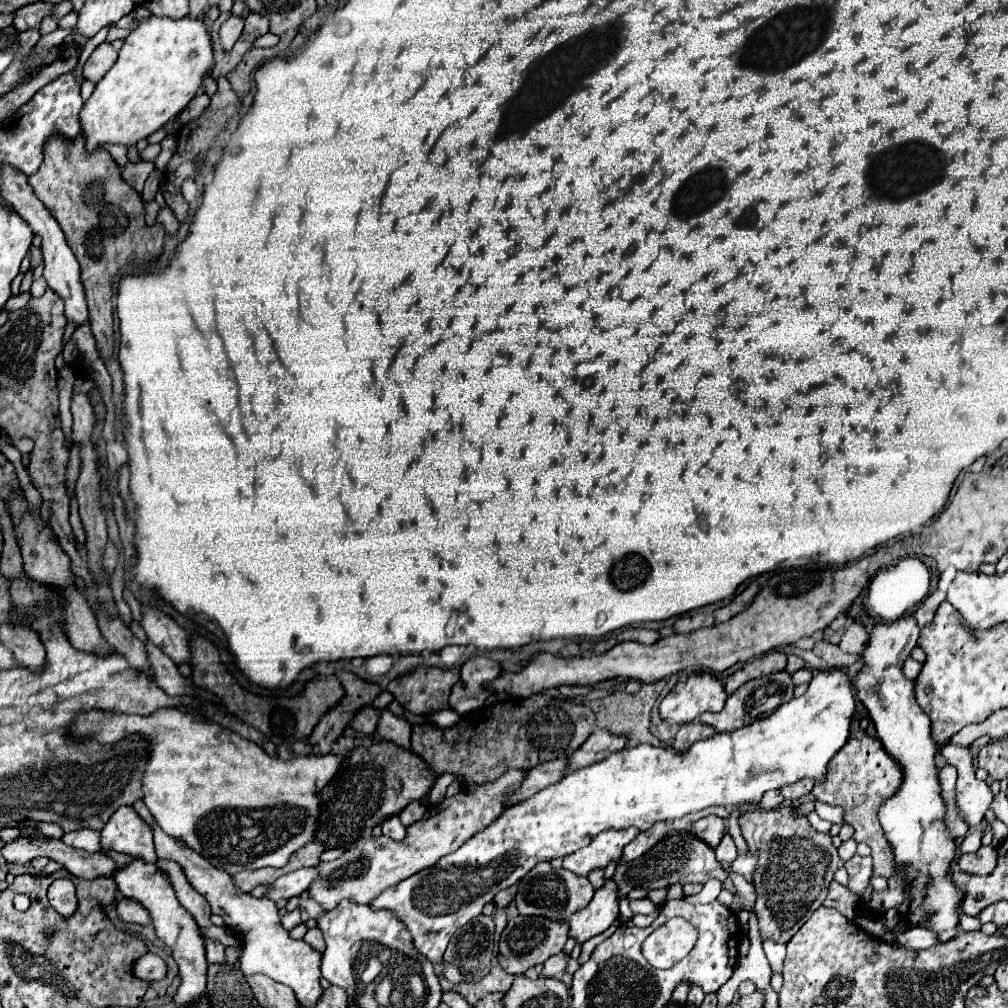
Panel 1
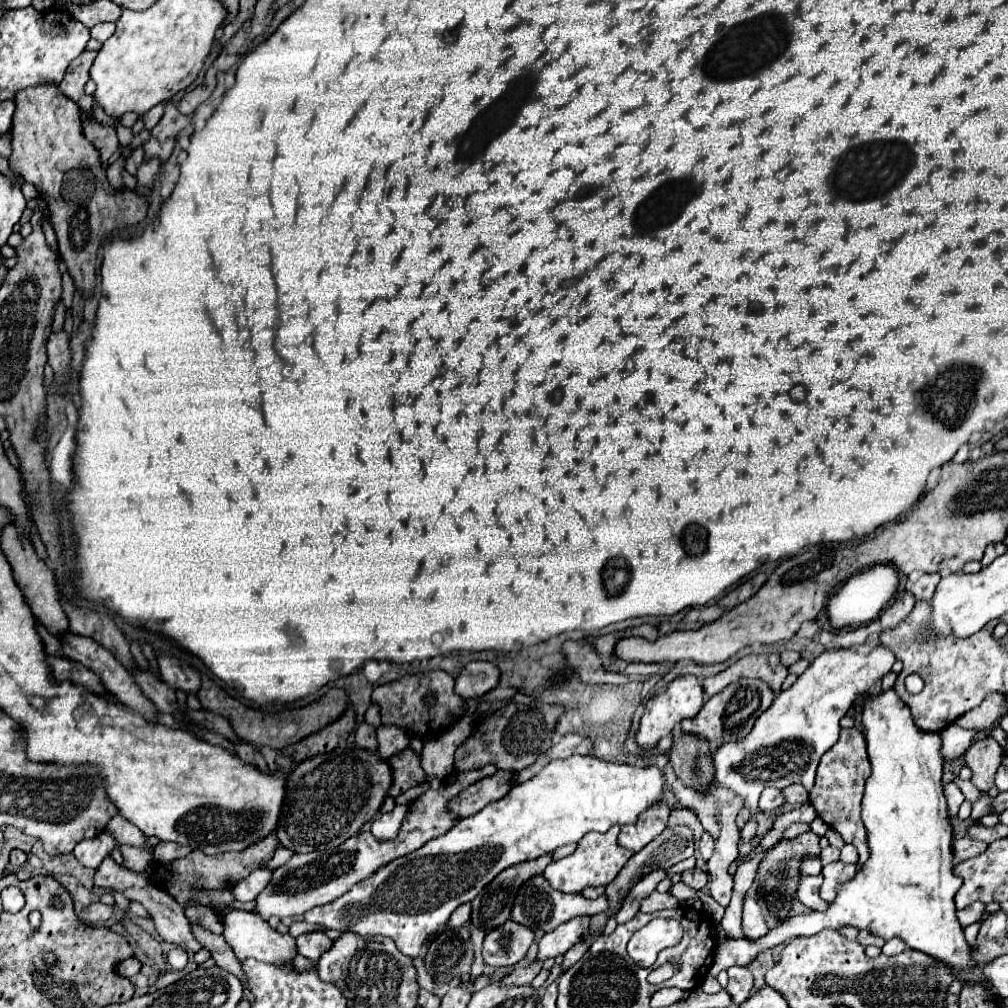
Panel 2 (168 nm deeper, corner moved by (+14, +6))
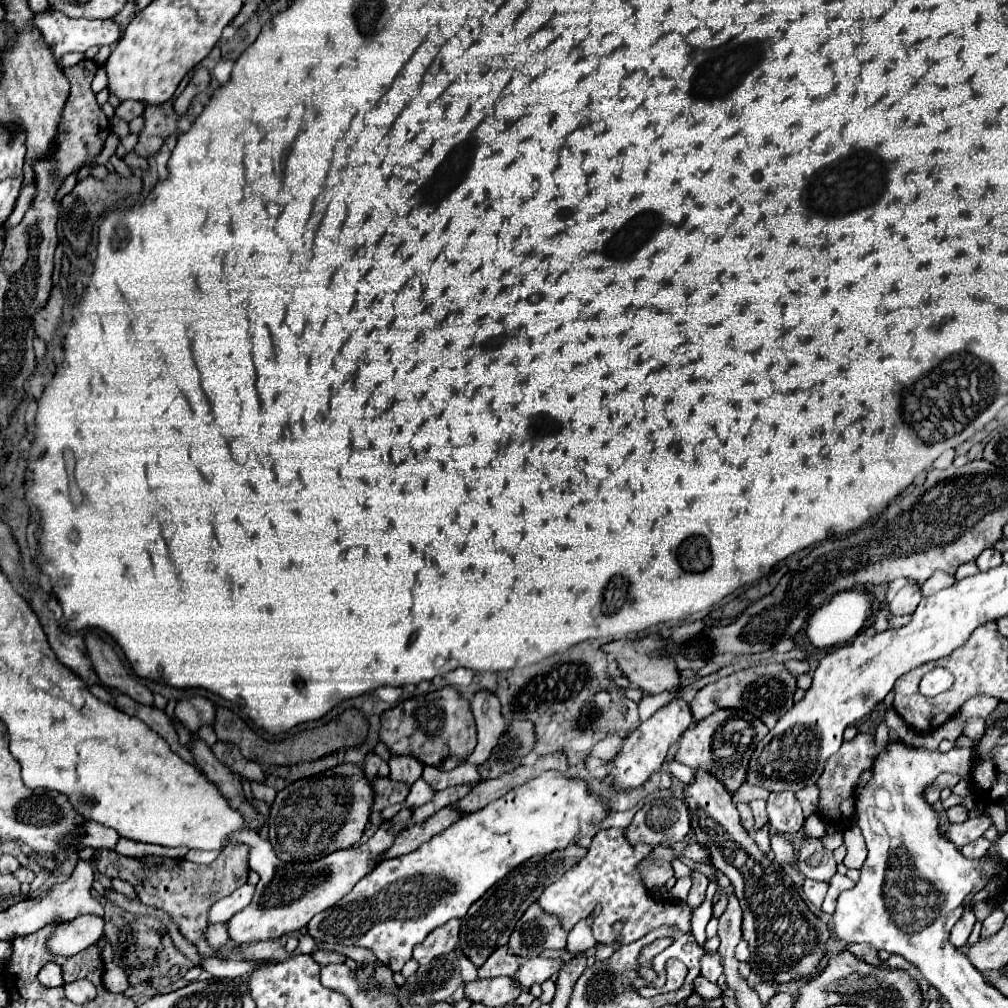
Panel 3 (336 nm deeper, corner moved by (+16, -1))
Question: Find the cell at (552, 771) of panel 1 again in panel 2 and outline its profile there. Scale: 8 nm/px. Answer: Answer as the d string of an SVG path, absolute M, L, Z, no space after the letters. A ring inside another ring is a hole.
M496 772L490 778L482 778L480 782L468 786L458 794L456 798L450 800L448 810L454 812L458 818L468 818L476 812L480 812L486 804L502 798L510 788L514 786L512 776L504 776L504 772Z

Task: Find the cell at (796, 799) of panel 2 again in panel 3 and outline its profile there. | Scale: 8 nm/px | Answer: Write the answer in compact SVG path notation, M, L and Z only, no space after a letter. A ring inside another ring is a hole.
M810 785L810 787L796 791L796 799L800 801L804 815L810 817L812 813L816 813L816 807L818 807L818 787Z

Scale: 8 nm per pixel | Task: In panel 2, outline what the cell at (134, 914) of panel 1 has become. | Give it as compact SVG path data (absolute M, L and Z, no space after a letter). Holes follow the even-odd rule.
M94 902L88 908L84 908L78 918L82 918L84 924L96 924L96 922L106 922L112 916L112 906L106 906L102 902Z

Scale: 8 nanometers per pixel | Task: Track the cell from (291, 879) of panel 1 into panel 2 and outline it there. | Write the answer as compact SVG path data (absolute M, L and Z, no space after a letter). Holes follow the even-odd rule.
M266 868L254 870L248 878L240 880L240 882L236 884L236 888L232 888L234 898L236 898L238 902L252 902L252 900L256 900L256 896L266 888L266 882L270 880L270 874L272 874L272 872L266 870Z

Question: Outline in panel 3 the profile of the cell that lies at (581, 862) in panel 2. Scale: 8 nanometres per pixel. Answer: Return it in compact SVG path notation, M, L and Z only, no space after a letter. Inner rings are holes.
M600 829L588 853L578 861L576 867L568 869L564 877L548 885L538 903L546 913L552 913L560 919L566 931L572 929L574 923L588 917L596 905L602 907L600 915L594 919L592 931L598 943L612 943L614 939L622 939L622 943L632 943L644 937L648 931L660 925L676 925L680 931L690 931L690 907L678 907L668 901L654 901L648 895L648 889L642 885L636 865L650 853L650 845L630 845L624 839L624 829ZM624 919L624 929L620 933L612 933L612 923Z

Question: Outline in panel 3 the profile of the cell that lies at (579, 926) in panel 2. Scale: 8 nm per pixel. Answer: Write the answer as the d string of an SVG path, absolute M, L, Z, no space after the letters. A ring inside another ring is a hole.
M534 957L528 959L518 973L514 975L514 979L528 991L532 983L542 983L546 979L550 979L554 973L558 973L562 967L562 959L546 959L546 957Z

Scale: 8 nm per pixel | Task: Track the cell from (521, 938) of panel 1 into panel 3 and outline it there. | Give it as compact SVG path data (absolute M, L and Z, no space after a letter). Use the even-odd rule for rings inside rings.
M502 945L500 949L496 949L492 953L492 957L488 957L488 961L484 965L478 967L478 977L480 979L492 979L492 977L514 977L516 969L522 965L522 959L514 953L510 953L508 945Z

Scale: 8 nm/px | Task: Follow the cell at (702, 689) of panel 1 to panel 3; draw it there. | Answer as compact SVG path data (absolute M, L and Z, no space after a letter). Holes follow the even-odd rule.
M674 699L668 705L660 707L652 717L648 717L644 723L640 723L634 733L630 733L626 737L624 747L620 749L620 753L614 759L616 771L610 773L614 783L620 785L622 789L632 789L632 787L642 785L652 773L656 773L662 767L670 745L680 739L680 735L690 727L692 721L694 721L692 711L684 699Z

